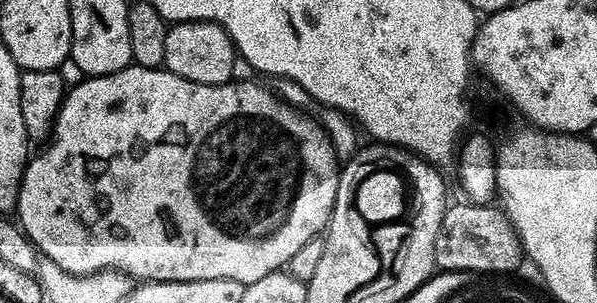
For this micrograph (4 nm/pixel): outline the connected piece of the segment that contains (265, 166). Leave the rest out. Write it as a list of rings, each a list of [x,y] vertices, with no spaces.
[[[130,65],[125,70],[118,73],[118,75],[107,75],[98,77],[85,77],[80,80],[82,83],[77,83],[68,88],[65,96],[65,101],[61,106],[61,110],[57,113],[55,120],[55,136],[57,140],[46,149],[42,155],[34,154],[30,158],[24,179],[21,180],[20,192],[18,196],[17,211],[21,213],[21,221],[19,220],[19,227],[21,231],[28,236],[30,242],[36,247],[37,251],[48,262],[59,265],[59,269],[63,269],[72,275],[95,275],[102,271],[112,271],[120,273],[133,281],[148,281],[150,283],[205,283],[213,282],[213,275],[229,275],[229,283],[239,283],[242,285],[257,285],[257,275],[262,275],[265,280],[270,278],[269,267],[273,267],[277,272],[282,270],[281,259],[285,259],[289,264],[296,260],[296,255],[304,249],[305,246],[310,246],[314,242],[309,235],[309,231],[315,232],[320,236],[322,232],[317,227],[317,223],[321,223],[328,228],[331,220],[325,216],[325,211],[335,211],[337,199],[339,196],[339,181],[337,185],[337,166],[339,160],[336,151],[333,150],[333,142],[329,140],[328,135],[325,134],[324,127],[313,123],[300,110],[290,107],[283,102],[272,90],[260,87],[257,83],[237,83],[238,81],[230,81],[224,83],[222,87],[212,87],[211,85],[199,85],[187,81],[183,77],[179,77],[175,73],[171,73],[167,69],[158,69],[155,67],[138,67]]]

